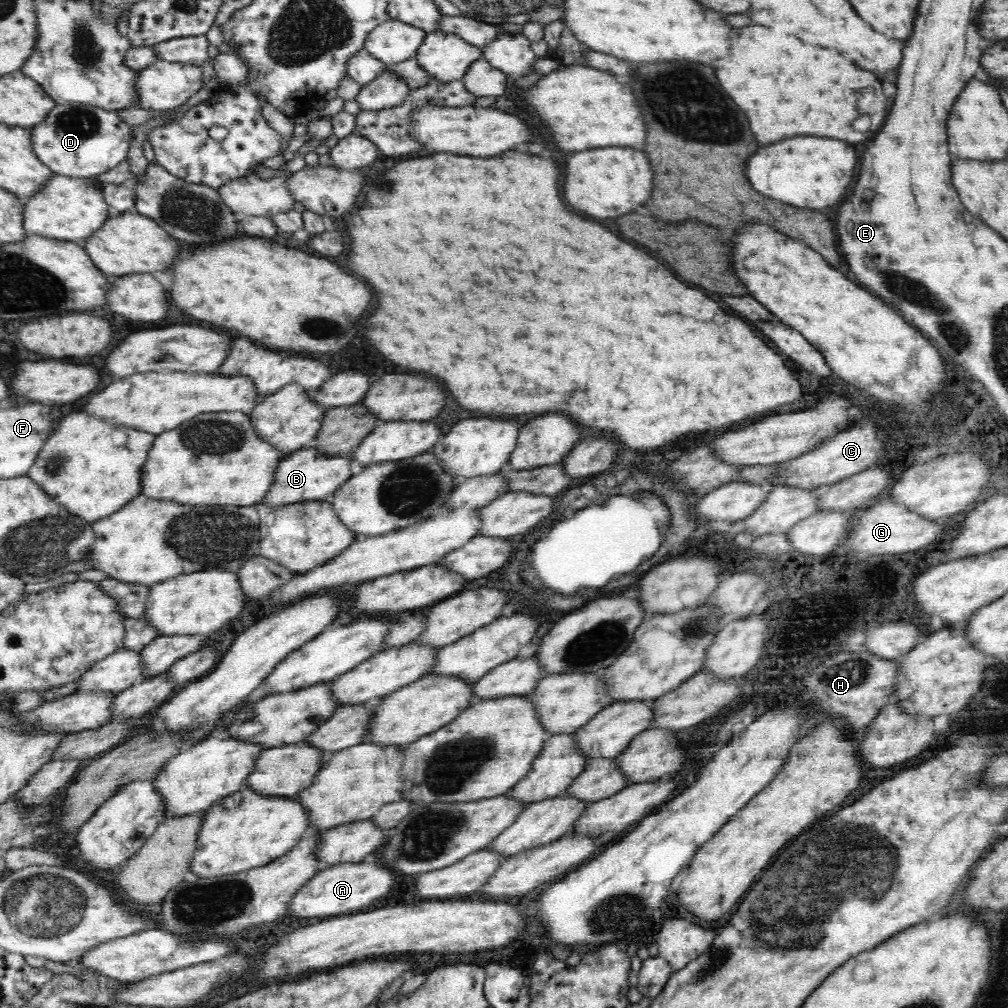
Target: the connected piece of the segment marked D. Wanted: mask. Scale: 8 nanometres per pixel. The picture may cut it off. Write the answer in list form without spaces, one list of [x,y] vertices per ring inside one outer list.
[[[68,103],[58,105],[48,118],[32,130],[34,150],[38,158],[58,175],[74,178],[94,178],[129,158],[132,146],[137,142],[136,127],[128,124],[117,112],[110,112],[89,104]]]

